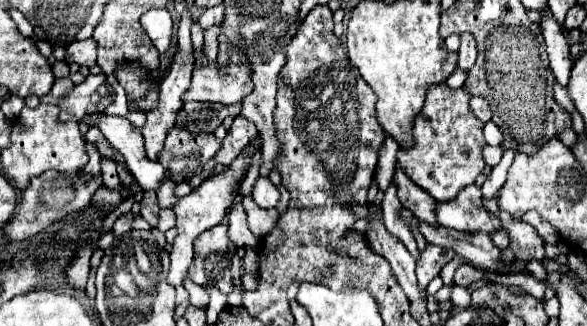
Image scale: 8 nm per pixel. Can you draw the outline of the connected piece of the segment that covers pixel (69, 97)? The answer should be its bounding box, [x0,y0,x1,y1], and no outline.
[58,74,106,120]

